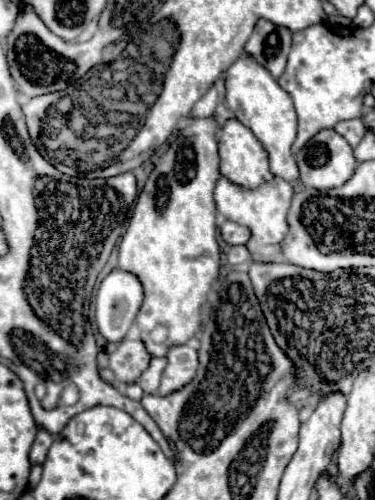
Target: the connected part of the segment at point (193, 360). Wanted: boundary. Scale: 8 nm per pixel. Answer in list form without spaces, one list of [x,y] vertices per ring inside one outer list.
[[[177,345],[171,347],[167,353],[167,367],[161,377],[159,393],[171,393],[173,389],[181,389],[181,385],[187,385],[197,371],[197,351],[189,345]]]

